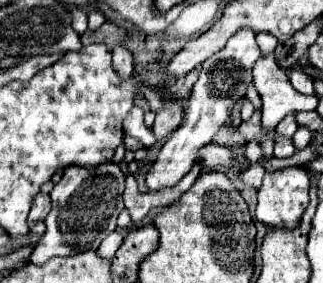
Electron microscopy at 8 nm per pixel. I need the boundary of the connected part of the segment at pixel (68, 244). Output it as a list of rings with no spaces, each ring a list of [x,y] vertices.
[[[109,163],[109,165],[101,165],[101,169],[93,169],[93,173],[89,173],[87,169],[65,169],[61,181],[53,187],[51,191],[51,201],[53,201],[53,209],[51,213],[45,217],[45,235],[43,239],[35,245],[29,261],[35,265],[43,265],[47,259],[51,257],[65,257],[65,255],[73,255],[73,253],[81,253],[81,251],[91,251],[97,249],[99,243],[115,231],[117,227],[117,215],[123,209],[123,189],[125,189],[125,175],[121,171],[119,165]]]

